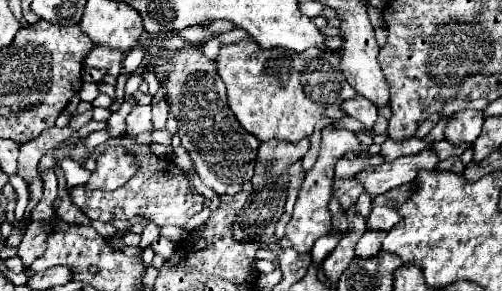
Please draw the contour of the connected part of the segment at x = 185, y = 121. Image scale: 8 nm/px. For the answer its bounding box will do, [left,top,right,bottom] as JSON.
[143,32,259,196]

